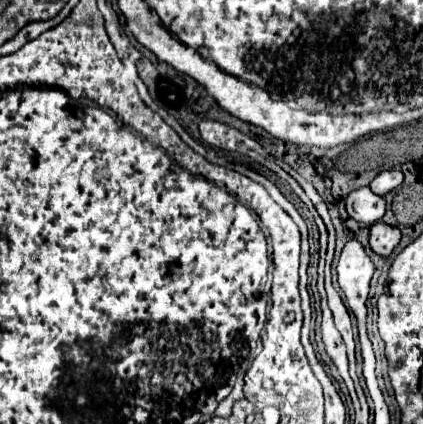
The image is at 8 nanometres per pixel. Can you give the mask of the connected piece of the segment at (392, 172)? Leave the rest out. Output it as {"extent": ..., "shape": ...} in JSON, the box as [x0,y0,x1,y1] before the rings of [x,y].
{"extent":[370,169,404,195],"shape":[[[388,169],[388,171],[382,171],[374,177],[374,181],[370,183],[370,189],[376,193],[376,195],[386,195],[390,193],[392,189],[396,189],[398,185],[402,185],[404,181],[404,175],[402,171],[398,169]]]}

